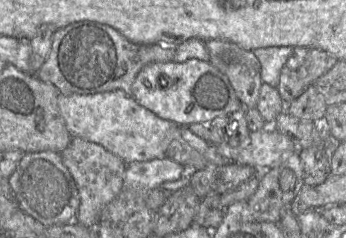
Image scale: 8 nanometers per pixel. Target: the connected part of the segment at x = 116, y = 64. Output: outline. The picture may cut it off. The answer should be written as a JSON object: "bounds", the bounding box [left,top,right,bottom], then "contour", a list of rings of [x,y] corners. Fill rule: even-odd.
{"bounds":[36,20,177,94],"contour":[[[84,20],[58,29],[48,58],[36,77],[55,86],[61,94],[96,94],[121,89],[130,93],[141,69],[154,62],[172,62],[177,45],[137,44],[109,25]]]}

